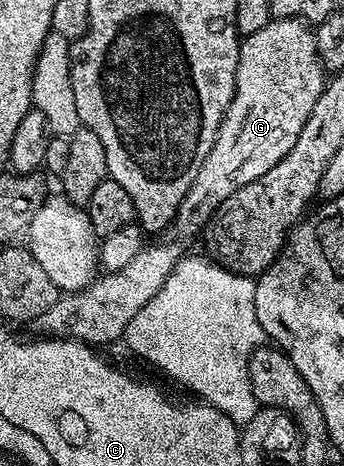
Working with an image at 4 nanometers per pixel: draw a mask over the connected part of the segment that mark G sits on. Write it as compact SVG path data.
M274 17L271 18L268 25L264 25L264 29L259 29L256 33L245 36L241 40L238 48L238 64L236 65L236 89L232 101L228 105L226 115L222 118L220 129L216 133L216 141L212 145L212 153L208 153L208 157L204 157L204 165L200 165L200 173L196 173L196 181L192 181L192 189L188 189L188 193L184 193L184 201L180 201L180 209L176 209L176 217L165 229L157 236L155 243L147 242L140 249L140 253L136 253L136 257L132 257L132 261L128 261L128 265L124 265L124 269L113 273L103 274L94 280L89 287L77 293L66 293L58 298L56 305L52 305L52 309L48 309L48 313L40 313L40 317L36 317L32 321L33 334L38 337L49 337L51 339L78 339L82 343L91 345L99 345L98 343L114 343L123 338L128 329L128 325L132 321L132 317L136 317L136 313L140 313L140 309L144 309L144 305L148 305L148 301L152 301L152 297L156 297L156 293L160 293L160 289L164 285L164 281L168 281L168 277L172 273L172 269L182 259L185 259L190 247L194 243L194 238L201 236L205 232L210 218L216 213L216 209L220 209L220 205L224 201L228 201L228 197L232 197L232 193L236 193L236 189L244 189L244 185L248 185L252 181L256 181L260 177L264 177L264 173L268 173L268 169L272 169L279 161L288 153L288 149L292 149L292 145L296 145L296 137L300 133L300 129L304 129L304 121L308 121L308 113L312 113L312 105L316 105L316 101L320 97L323 87L326 86L328 79L324 74L324 68L318 50L316 49L316 41L314 40L314 31L303 20L297 17Z

